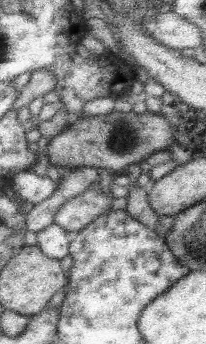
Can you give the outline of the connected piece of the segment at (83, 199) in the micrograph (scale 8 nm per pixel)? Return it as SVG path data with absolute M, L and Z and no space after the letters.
M100 181L93 182L82 194L69 198L53 216L53 223L73 235L90 224L97 216L110 210L113 198L100 193Z

